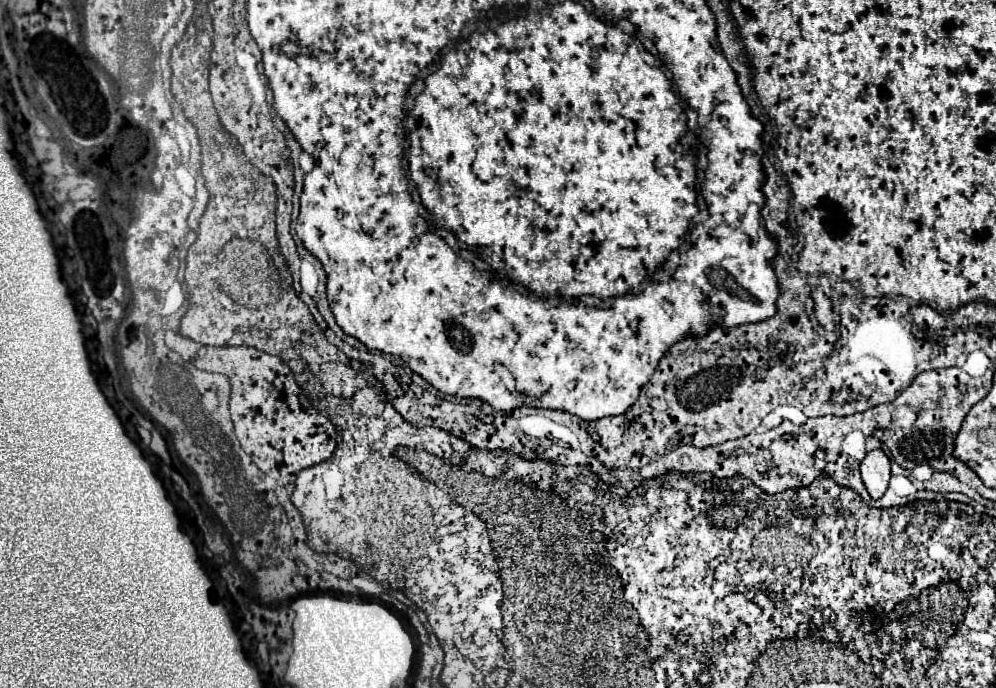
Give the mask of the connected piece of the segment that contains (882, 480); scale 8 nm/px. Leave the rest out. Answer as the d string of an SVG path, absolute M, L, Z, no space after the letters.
M872 450L860 462L860 474L866 490L874 500L882 498L890 480L890 460L882 450Z

